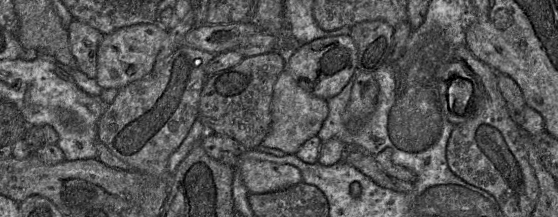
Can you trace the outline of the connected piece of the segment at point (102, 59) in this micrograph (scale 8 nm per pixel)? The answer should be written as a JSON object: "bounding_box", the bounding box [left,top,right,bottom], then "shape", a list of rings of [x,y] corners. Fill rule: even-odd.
{"bounding_box":[96,23,168,90],"shape":[[[158,23],[135,24],[103,35],[97,49],[96,82],[103,90],[120,90],[135,80],[151,75],[156,56],[167,37],[168,30]]]}

